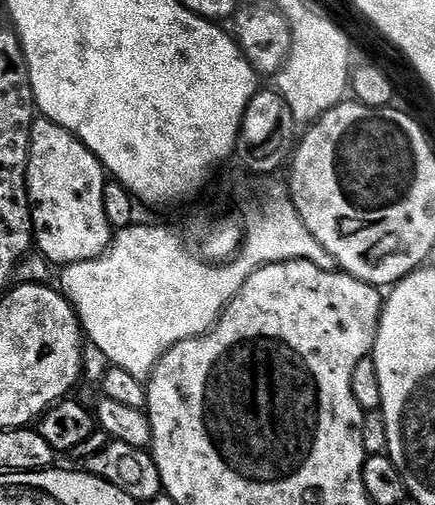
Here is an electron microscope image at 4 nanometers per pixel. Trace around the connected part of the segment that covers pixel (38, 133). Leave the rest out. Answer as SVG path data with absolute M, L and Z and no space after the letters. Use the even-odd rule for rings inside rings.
M36 118L27 158L27 195L31 199L33 243L48 264L96 259L109 246L113 228L105 215L104 184L103 164L78 137L51 119Z

